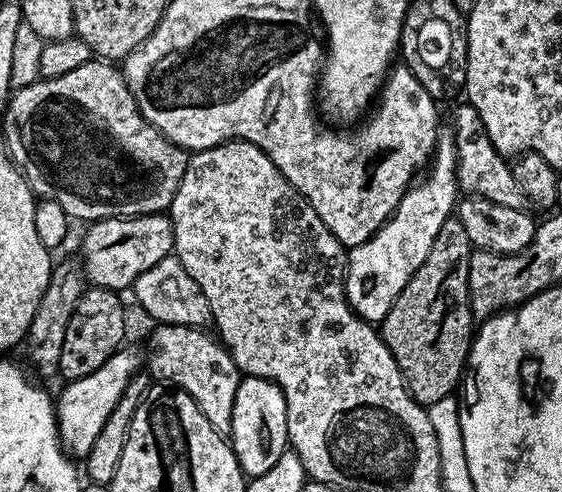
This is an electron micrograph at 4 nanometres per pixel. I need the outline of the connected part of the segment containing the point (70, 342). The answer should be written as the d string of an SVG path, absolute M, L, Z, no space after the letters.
M96 286L86 287L84 294L79 298L79 306L75 306L75 314L71 314L71 322L67 326L67 338L63 338L63 354L59 354L59 372L66 381L87 378L107 358L111 358L113 353L122 347L121 339L125 336L125 308L121 305L121 300L116 291L111 288L98 288Z

